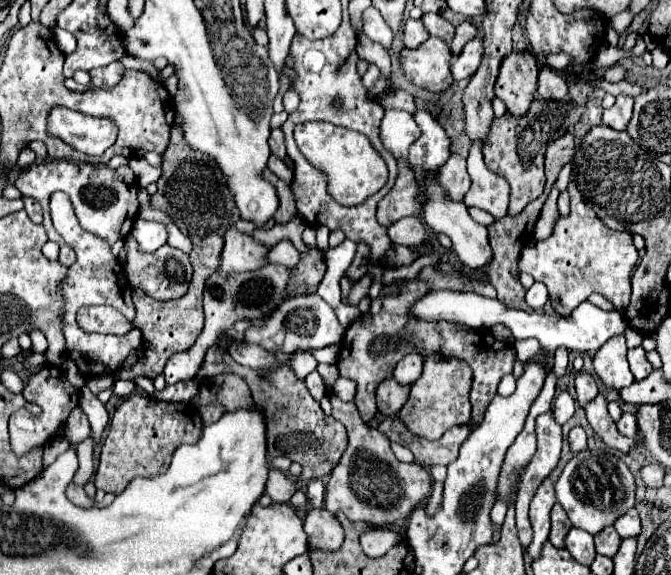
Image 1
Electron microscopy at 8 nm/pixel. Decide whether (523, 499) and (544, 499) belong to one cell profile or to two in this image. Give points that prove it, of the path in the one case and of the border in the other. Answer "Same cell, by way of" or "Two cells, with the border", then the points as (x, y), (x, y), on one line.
Two cells, with the border (525, 546), (528, 546), (533, 539), (533, 529), (529, 520), (530, 503), (542, 481), (548, 478)

